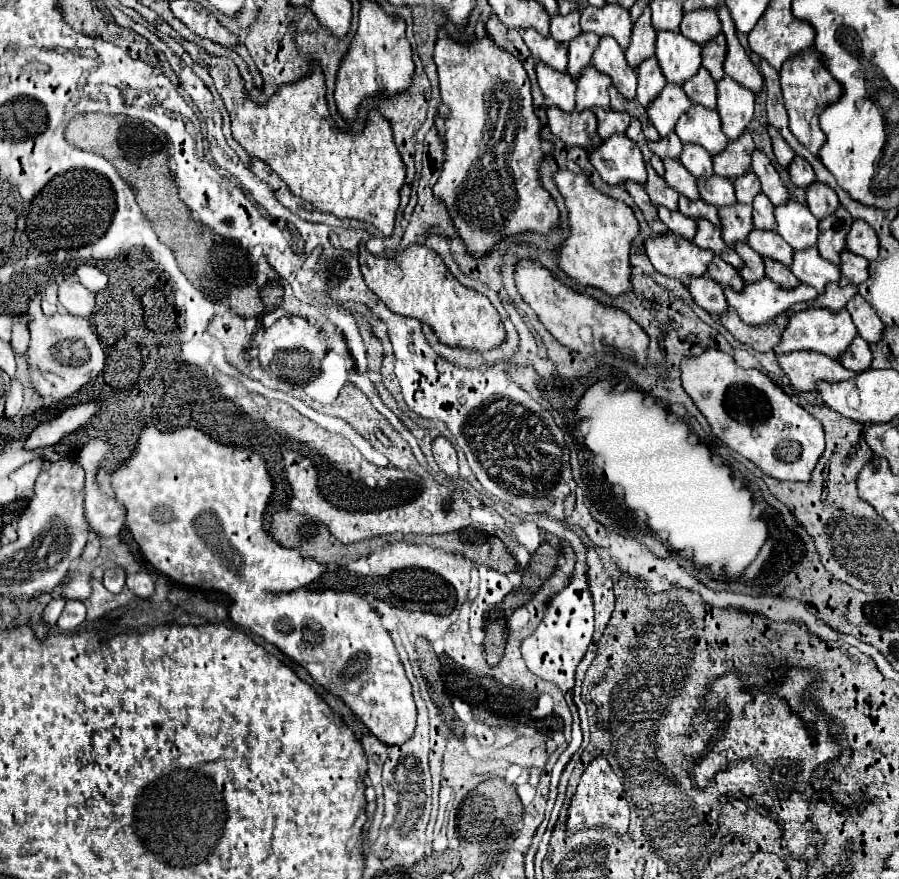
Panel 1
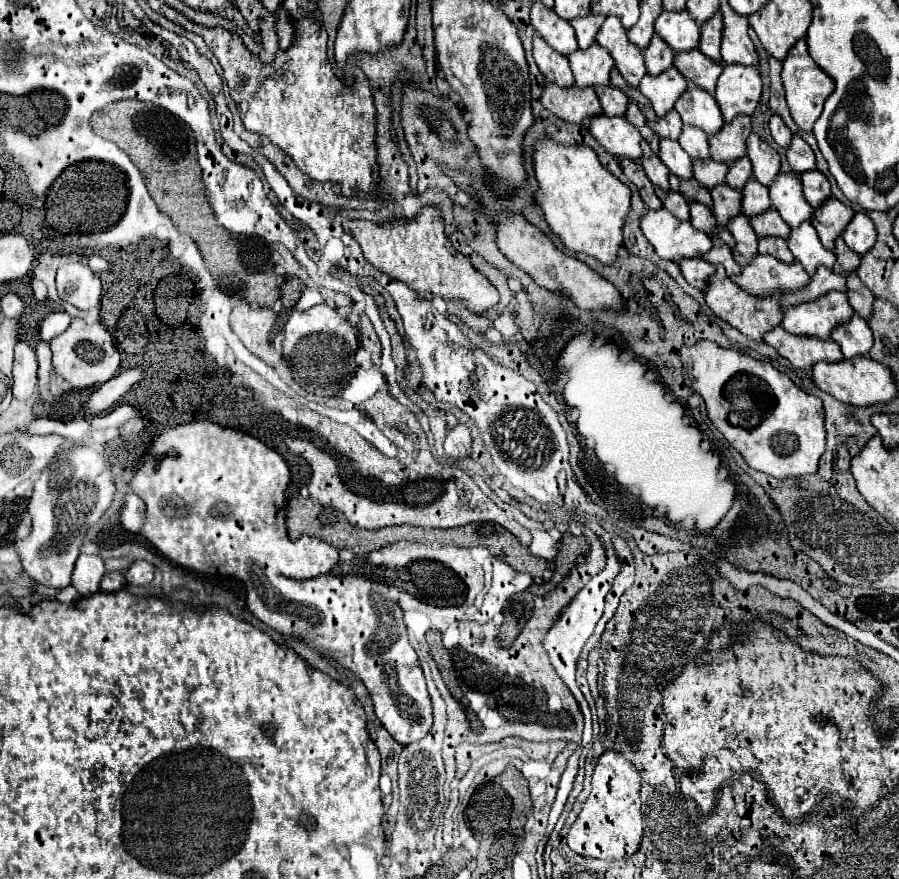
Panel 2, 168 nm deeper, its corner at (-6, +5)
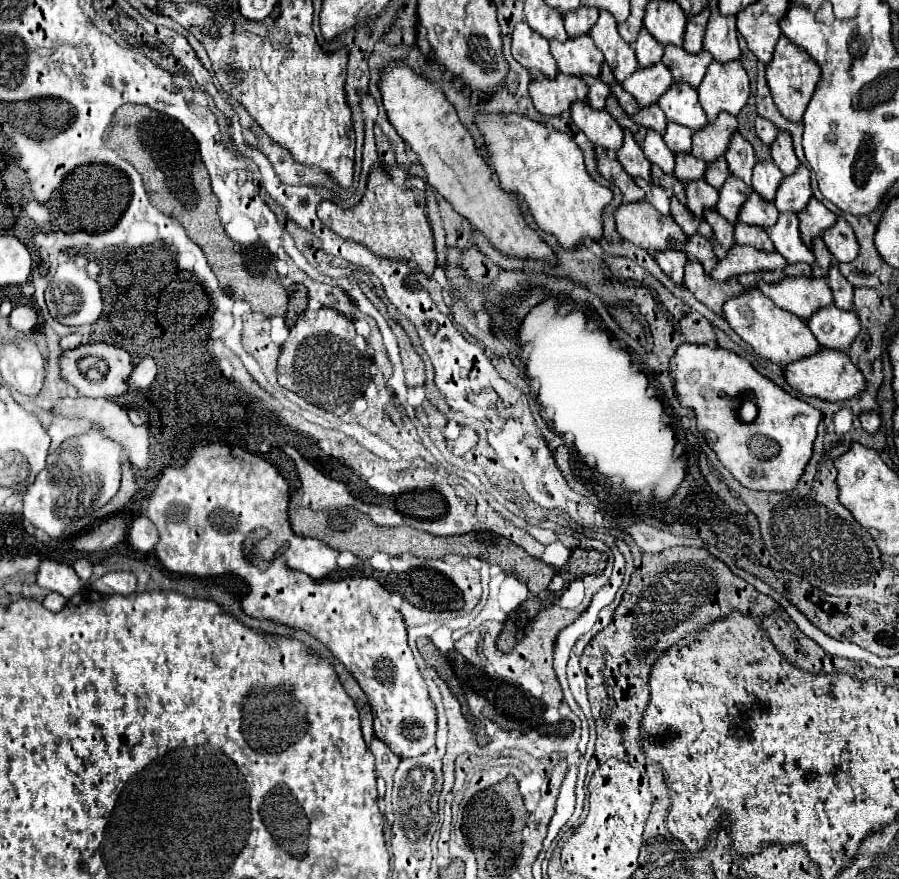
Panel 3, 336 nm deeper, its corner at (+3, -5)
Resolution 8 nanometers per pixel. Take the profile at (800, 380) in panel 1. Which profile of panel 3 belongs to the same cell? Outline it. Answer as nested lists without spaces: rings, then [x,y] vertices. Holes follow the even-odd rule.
[[[752,289],[740,297],[726,301],[724,319],[762,359],[772,361],[780,367],[786,367],[788,363],[798,359],[818,355],[822,351],[822,347],[816,345],[816,337],[812,337],[808,325],[800,323],[798,317],[792,317],[792,313],[772,305],[772,301],[768,301],[768,297],[764,297],[758,289]]]

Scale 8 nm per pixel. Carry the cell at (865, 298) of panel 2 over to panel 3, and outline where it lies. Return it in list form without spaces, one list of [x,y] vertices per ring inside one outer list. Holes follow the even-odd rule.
[[[834,265],[830,269],[830,275],[828,275],[828,285],[834,293],[834,305],[848,311],[848,309],[854,309],[854,287],[848,285],[846,277],[840,273],[838,265]]]

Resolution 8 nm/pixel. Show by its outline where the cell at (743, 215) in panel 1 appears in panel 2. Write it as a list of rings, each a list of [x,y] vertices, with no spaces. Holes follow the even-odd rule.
[[[721,185],[711,189],[711,197],[713,197],[711,211],[719,225],[727,225],[731,217],[741,213],[741,191],[733,191],[731,187]]]

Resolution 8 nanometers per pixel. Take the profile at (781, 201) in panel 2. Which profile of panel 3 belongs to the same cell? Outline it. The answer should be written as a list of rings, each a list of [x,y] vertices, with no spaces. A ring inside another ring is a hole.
[[[756,163],[754,175],[752,175],[752,189],[766,199],[768,203],[774,203],[776,199],[776,191],[780,187],[780,181],[784,179],[784,175],[778,171],[778,167],[774,163]]]

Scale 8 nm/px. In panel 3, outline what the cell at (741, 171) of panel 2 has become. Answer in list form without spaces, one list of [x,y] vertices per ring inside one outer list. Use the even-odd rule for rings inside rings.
[[[724,157],[716,159],[714,163],[708,165],[708,173],[706,173],[706,181],[714,187],[714,189],[720,189],[724,185],[724,181],[730,177],[730,169],[728,169],[728,163]]]

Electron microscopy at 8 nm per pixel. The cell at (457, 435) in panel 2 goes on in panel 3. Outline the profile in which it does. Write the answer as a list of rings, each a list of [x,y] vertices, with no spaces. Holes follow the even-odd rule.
[[[462,427],[462,429],[460,429],[460,435],[458,435],[454,441],[448,441],[446,445],[448,445],[448,449],[450,449],[452,455],[462,457],[462,455],[468,453],[476,443],[478,443],[478,435],[476,435],[470,427]]]

